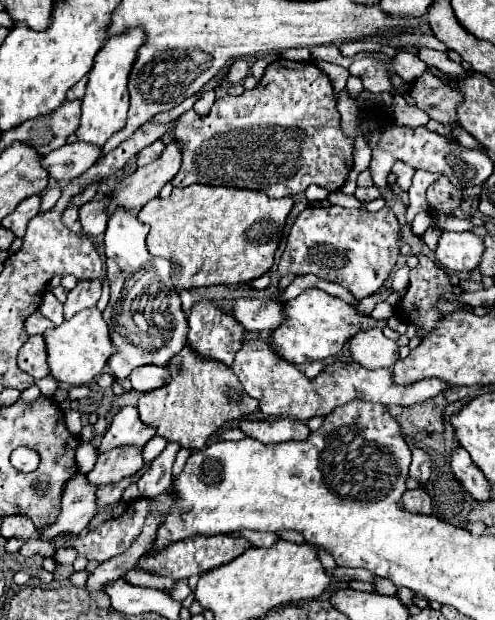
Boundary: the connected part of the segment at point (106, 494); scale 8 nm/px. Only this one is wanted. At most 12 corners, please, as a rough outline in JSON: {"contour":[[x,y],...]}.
{"contour":[[139,477],[121,479],[119,483],[97,491],[99,511],[121,501],[123,491]]}

